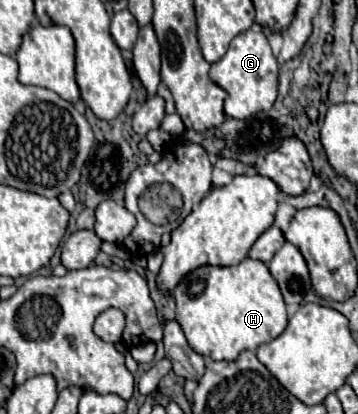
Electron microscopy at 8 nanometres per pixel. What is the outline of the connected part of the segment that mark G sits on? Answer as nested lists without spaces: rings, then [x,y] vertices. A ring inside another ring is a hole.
[[[248,29],[234,37],[226,55],[220,61],[212,63],[210,79],[228,93],[224,101],[224,113],[234,119],[246,119],[274,105],[278,85],[278,61],[272,55],[266,37],[262,33],[254,33],[252,29]]]

